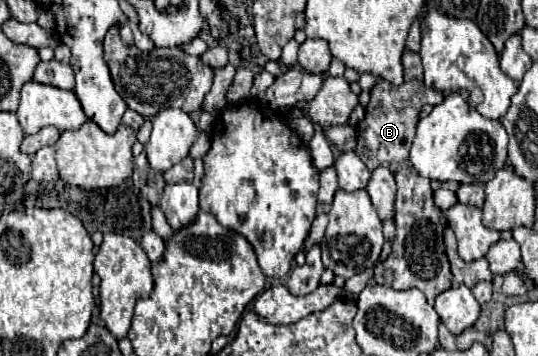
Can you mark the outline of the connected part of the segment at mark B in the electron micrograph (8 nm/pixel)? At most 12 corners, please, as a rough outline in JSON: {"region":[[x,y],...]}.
{"region":[[404,51],[404,83],[378,79],[356,155],[398,183],[396,237],[378,285],[450,289],[446,217],[410,167],[418,113],[442,95]]}

